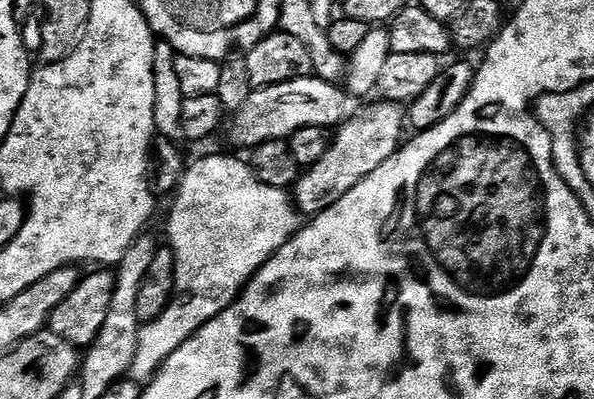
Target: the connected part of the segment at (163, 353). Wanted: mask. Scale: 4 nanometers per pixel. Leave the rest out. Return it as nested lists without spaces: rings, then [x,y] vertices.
[[[220,153],[187,166],[174,200],[176,206],[168,217],[168,237],[172,240],[172,252],[178,255],[176,291],[166,311],[156,321],[149,321],[141,328],[138,351],[130,372],[131,380],[141,383],[151,381],[170,355],[174,355],[174,351],[186,343],[186,339],[193,337],[203,325],[231,307],[252,277],[302,228],[302,214],[285,190],[262,183],[247,160],[223,157]]]

